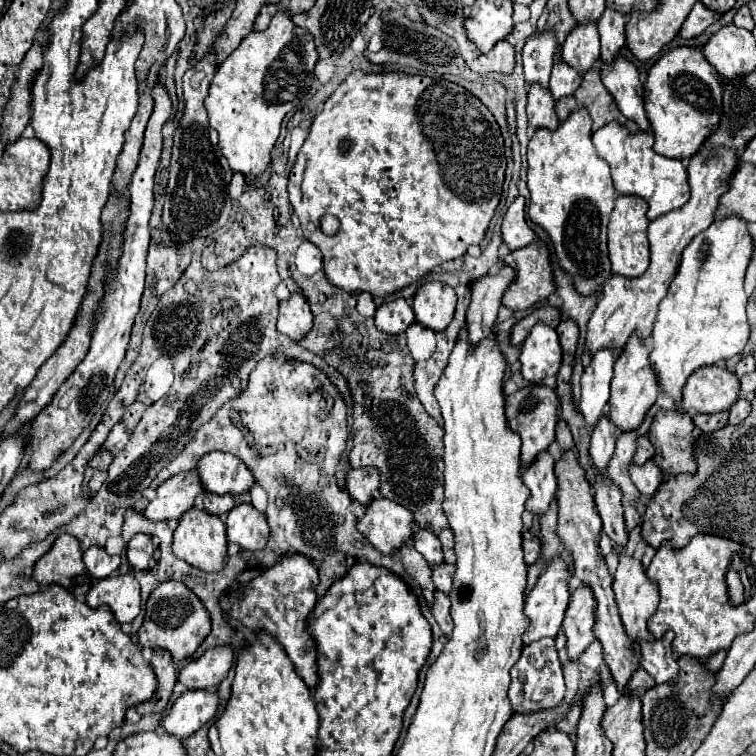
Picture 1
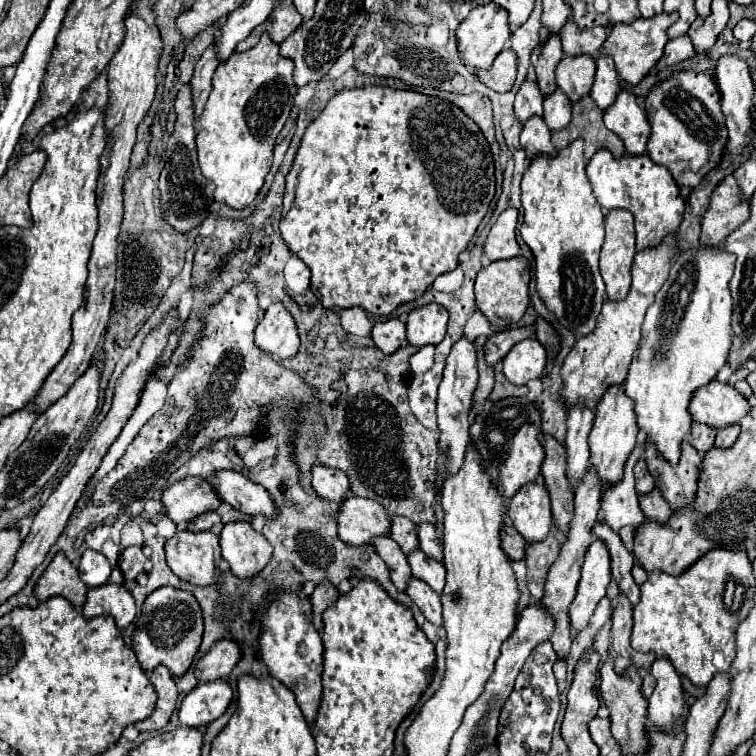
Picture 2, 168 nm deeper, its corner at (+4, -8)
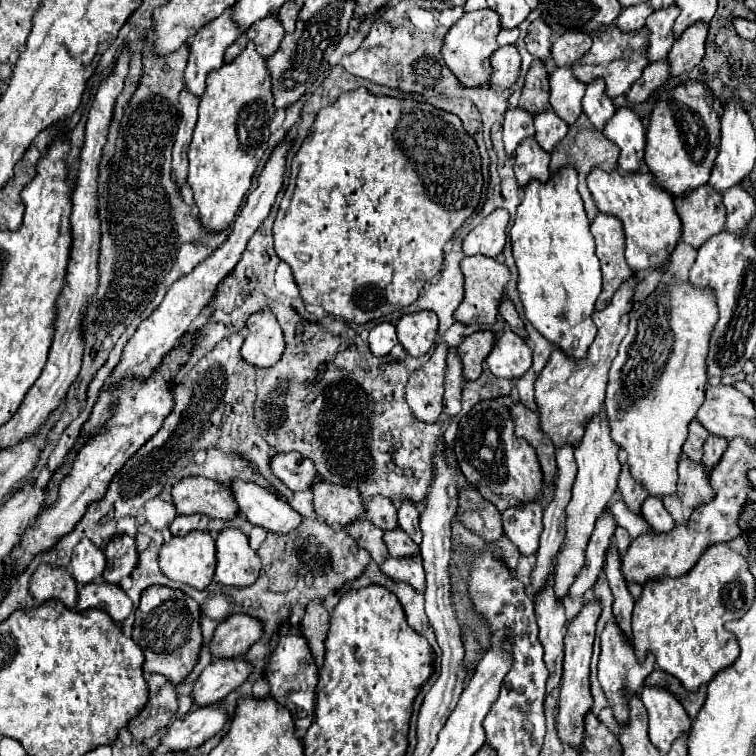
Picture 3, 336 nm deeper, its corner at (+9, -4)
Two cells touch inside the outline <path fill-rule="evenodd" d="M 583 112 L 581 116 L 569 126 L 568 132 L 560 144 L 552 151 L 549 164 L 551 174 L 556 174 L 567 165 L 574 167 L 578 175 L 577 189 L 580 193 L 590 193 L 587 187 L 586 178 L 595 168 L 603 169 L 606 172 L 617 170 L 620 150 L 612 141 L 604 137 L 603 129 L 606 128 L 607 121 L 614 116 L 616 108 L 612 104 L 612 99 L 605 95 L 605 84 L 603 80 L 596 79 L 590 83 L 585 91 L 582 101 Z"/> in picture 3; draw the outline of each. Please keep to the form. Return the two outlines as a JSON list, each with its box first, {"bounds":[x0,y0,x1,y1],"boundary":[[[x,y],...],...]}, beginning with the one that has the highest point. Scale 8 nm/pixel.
[{"bounds":[582,79,617,132],"boundary":[[[600,79],[592,81],[587,86],[582,107],[588,121],[600,132],[603,132],[607,121],[610,121],[610,118],[617,111],[612,104],[612,99],[605,95],[605,84]]]},{"bounds":[549,112,620,193],"boundary":[[[582,112],[581,116],[574,122],[574,125],[569,126],[564,139],[552,151],[549,171],[551,174],[556,174],[558,170],[563,169],[567,165],[574,167],[578,175],[578,191],[580,193],[590,193],[586,181],[589,173],[595,168],[603,169],[606,172],[617,170],[619,168],[619,155],[620,150],[618,150],[618,146],[612,143],[612,141],[609,141],[607,137],[604,137],[603,132],[596,130],[590,121],[588,121],[585,113]]]}]

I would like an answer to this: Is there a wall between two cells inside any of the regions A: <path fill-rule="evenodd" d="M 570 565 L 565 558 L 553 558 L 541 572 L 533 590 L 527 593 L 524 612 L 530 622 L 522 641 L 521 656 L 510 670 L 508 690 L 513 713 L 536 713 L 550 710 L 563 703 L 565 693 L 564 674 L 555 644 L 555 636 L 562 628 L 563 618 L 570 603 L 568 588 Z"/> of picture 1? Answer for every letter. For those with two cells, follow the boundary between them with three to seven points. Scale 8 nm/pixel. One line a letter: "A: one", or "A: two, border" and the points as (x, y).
A: two, border (554, 638), (546, 636), (524, 646)

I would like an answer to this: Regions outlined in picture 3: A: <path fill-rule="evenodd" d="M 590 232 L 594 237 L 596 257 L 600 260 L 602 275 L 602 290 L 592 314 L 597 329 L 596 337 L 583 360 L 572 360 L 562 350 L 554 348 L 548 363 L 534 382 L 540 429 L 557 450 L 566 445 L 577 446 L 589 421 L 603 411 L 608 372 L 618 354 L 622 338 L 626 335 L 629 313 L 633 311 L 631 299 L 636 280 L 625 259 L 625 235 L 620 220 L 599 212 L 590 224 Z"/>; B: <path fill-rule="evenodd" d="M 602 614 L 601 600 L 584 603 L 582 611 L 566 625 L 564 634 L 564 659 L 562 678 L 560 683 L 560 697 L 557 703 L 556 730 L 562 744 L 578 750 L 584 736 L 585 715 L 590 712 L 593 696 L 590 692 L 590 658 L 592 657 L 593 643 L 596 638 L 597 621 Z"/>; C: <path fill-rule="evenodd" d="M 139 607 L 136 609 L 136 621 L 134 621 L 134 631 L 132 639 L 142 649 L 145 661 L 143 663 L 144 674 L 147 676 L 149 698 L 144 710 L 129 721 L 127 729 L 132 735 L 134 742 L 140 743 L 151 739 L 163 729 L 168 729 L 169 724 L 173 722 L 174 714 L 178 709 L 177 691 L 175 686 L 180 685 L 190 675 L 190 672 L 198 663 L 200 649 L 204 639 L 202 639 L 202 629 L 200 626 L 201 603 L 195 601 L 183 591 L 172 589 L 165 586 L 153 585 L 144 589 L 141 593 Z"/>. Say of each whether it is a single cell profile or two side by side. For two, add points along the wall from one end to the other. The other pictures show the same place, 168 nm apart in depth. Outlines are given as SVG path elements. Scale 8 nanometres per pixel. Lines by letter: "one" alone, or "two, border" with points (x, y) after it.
A: two, border (632, 278), (628, 278), (613, 293), (609, 303), (604, 308), (595, 312)
B: one
C: two, border (147, 676), (150, 673), (158, 673), (165, 676), (175, 685)

